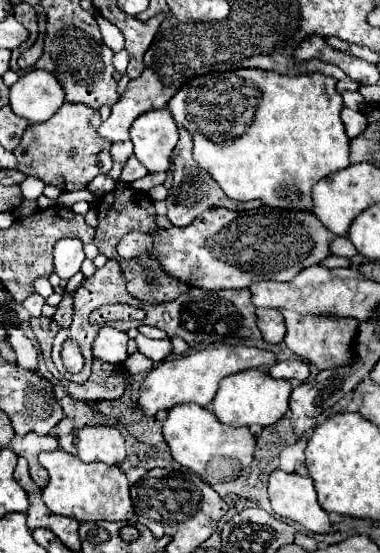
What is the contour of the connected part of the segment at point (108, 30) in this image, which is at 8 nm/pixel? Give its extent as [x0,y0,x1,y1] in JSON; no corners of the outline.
[95,16,125,52]

